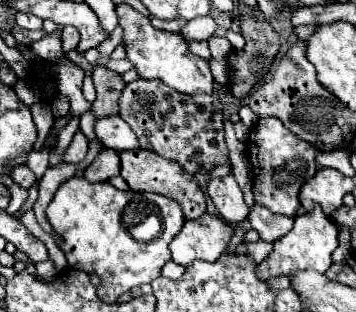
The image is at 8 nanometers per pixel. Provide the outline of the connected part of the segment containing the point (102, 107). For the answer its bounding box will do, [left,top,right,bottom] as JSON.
[92,69,124,117]

